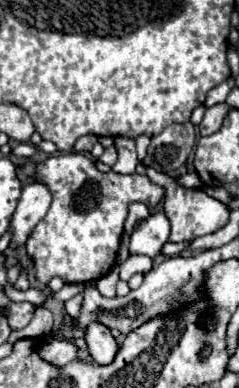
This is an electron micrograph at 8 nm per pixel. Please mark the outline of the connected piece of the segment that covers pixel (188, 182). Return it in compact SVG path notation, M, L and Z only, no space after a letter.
M187 172L184 176L176 179L177 183L185 188L202 188L203 183L195 172Z

